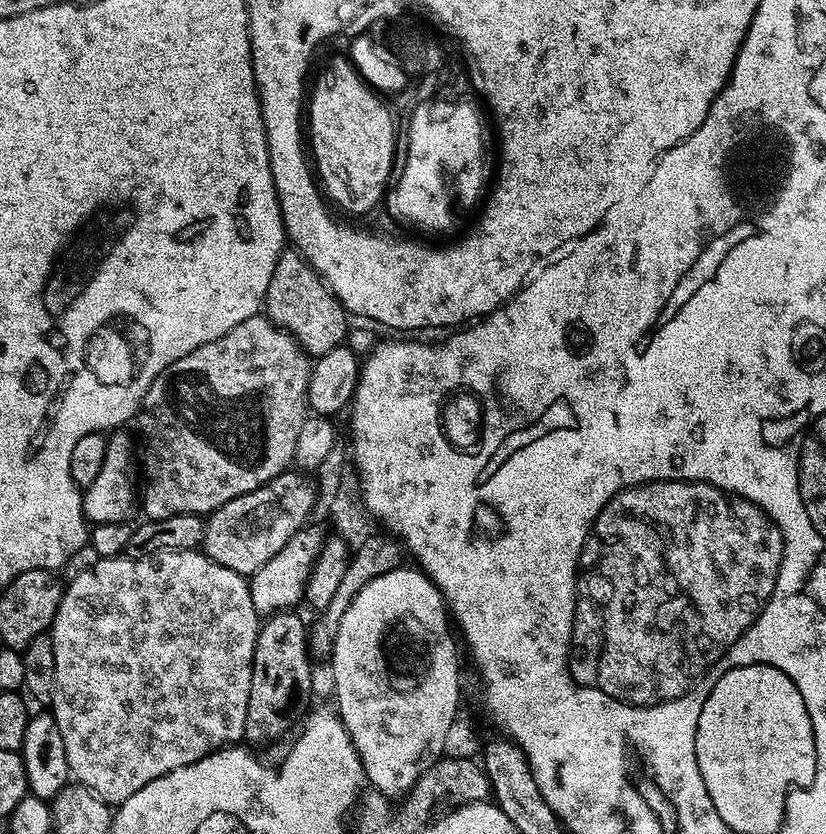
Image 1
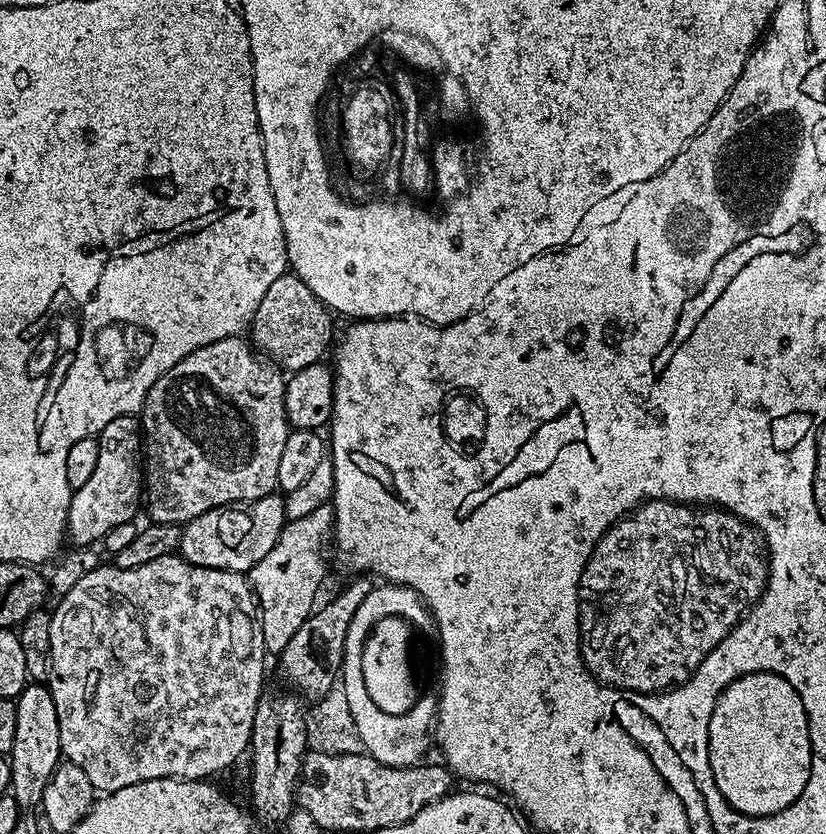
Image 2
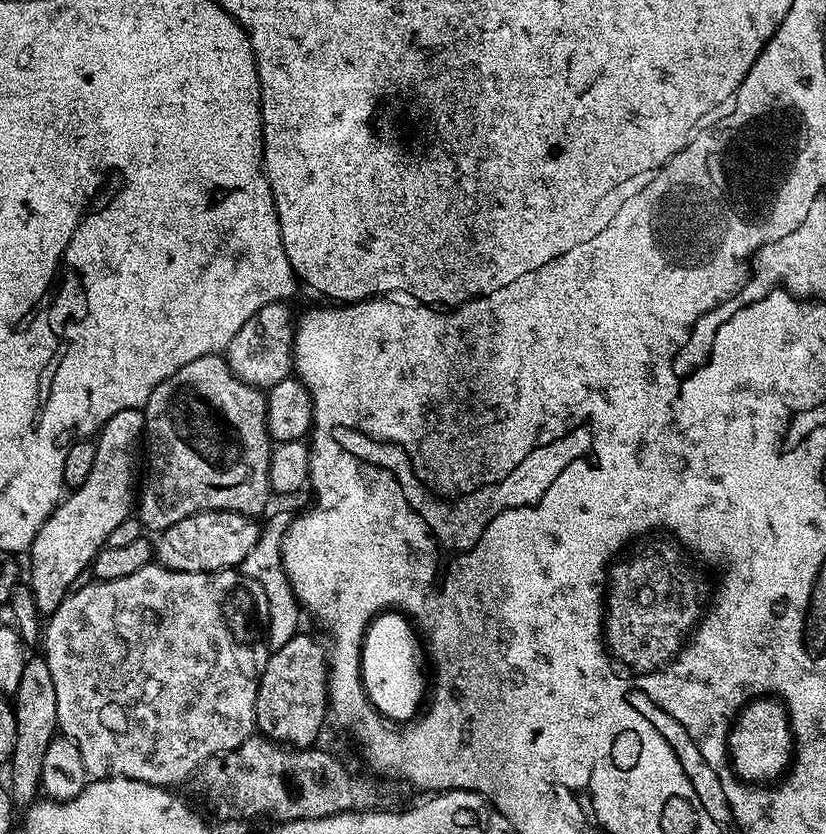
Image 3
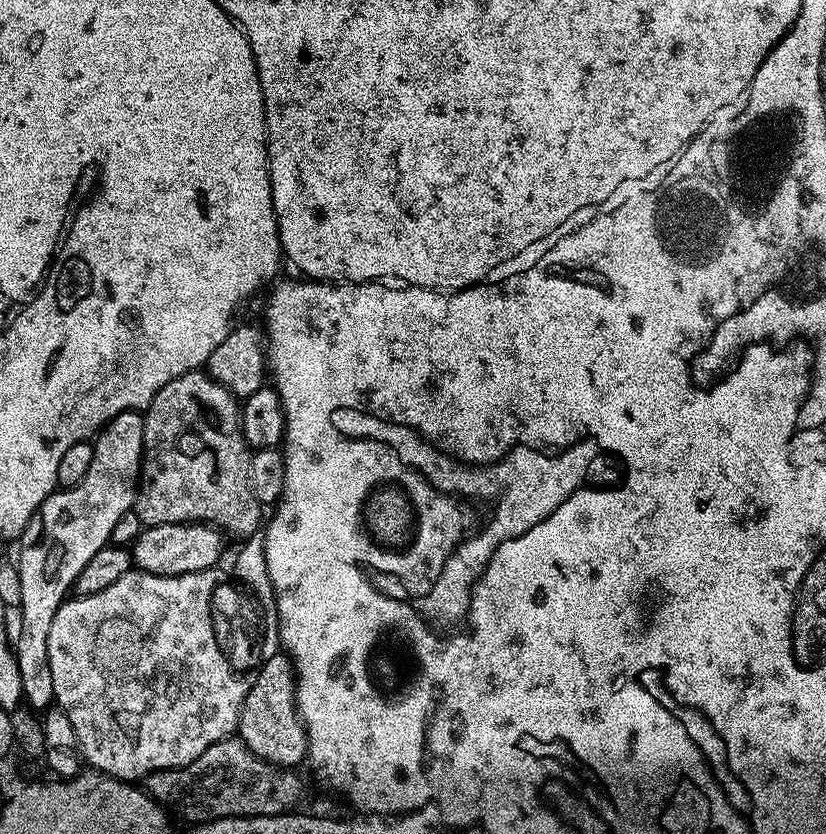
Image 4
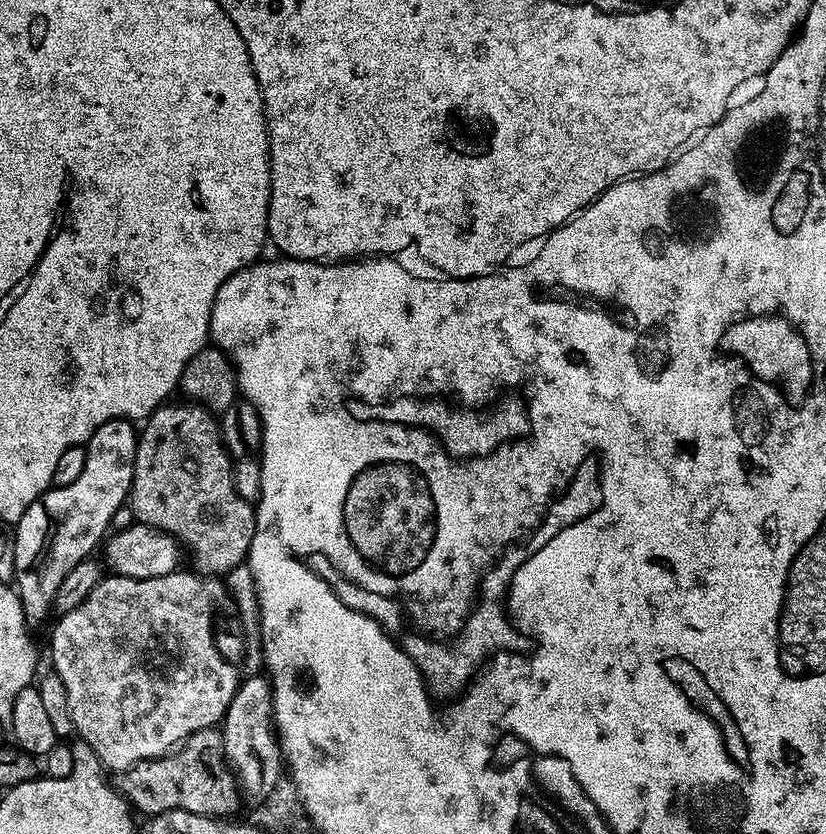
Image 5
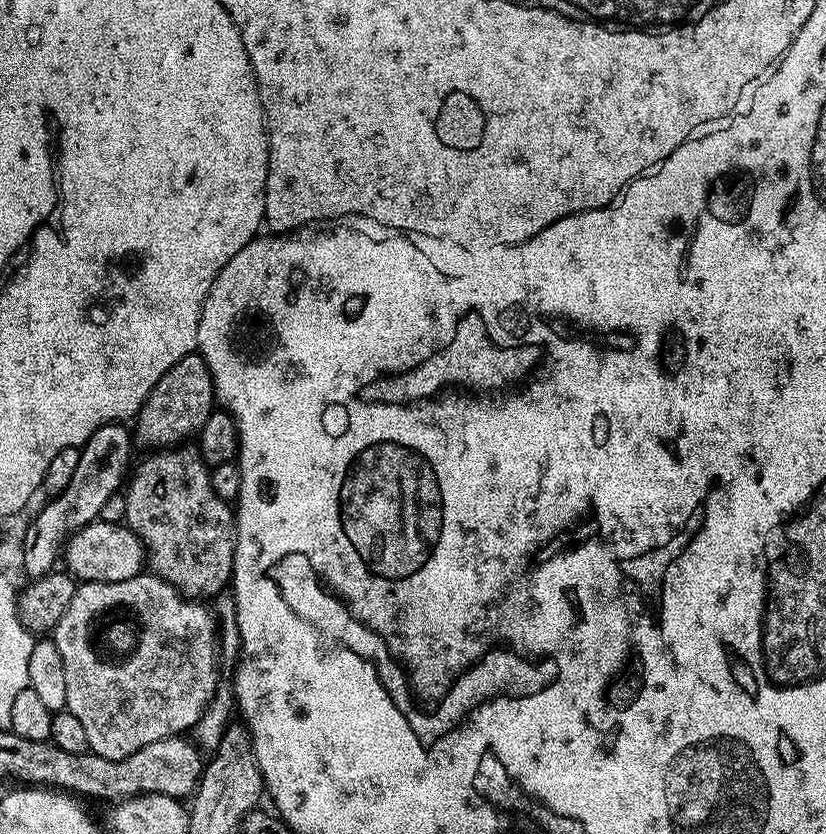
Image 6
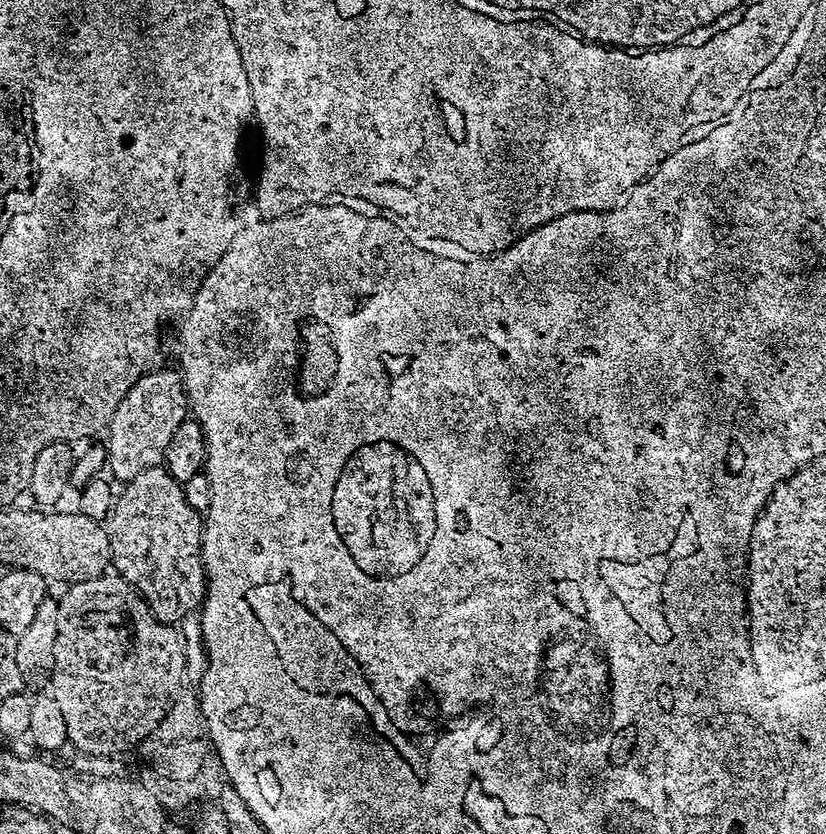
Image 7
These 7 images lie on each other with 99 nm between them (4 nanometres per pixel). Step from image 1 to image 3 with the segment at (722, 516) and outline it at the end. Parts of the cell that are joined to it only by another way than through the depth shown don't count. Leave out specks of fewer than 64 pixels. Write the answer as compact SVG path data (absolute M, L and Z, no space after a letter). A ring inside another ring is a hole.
M644 538L633 543L606 573L604 642L611 659L621 660L626 667L633 668L636 674L651 674L675 660L676 653L684 647L690 633L700 623L710 600L710 584L708 588L703 574L688 565L689 557L682 551L681 545L671 539L652 539L656 538Z

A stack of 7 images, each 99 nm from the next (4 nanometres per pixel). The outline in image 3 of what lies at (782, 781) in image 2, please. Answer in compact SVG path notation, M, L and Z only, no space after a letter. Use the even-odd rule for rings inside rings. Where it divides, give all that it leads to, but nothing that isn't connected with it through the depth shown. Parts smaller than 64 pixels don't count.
M769 697L749 701L737 713L729 729L728 751L731 767L739 779L751 784L764 784L779 779L789 769L794 756L787 709Z

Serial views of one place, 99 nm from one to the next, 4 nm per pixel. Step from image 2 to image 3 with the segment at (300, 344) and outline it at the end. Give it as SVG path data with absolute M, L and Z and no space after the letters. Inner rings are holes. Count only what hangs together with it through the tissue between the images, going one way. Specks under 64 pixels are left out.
M284 302L262 306L262 310L246 318L242 330L238 330L234 338L230 338L226 349L228 369L242 382L267 390L285 380L287 376L293 375L292 343L296 337L296 329L294 315L292 316L288 307L289 305Z

